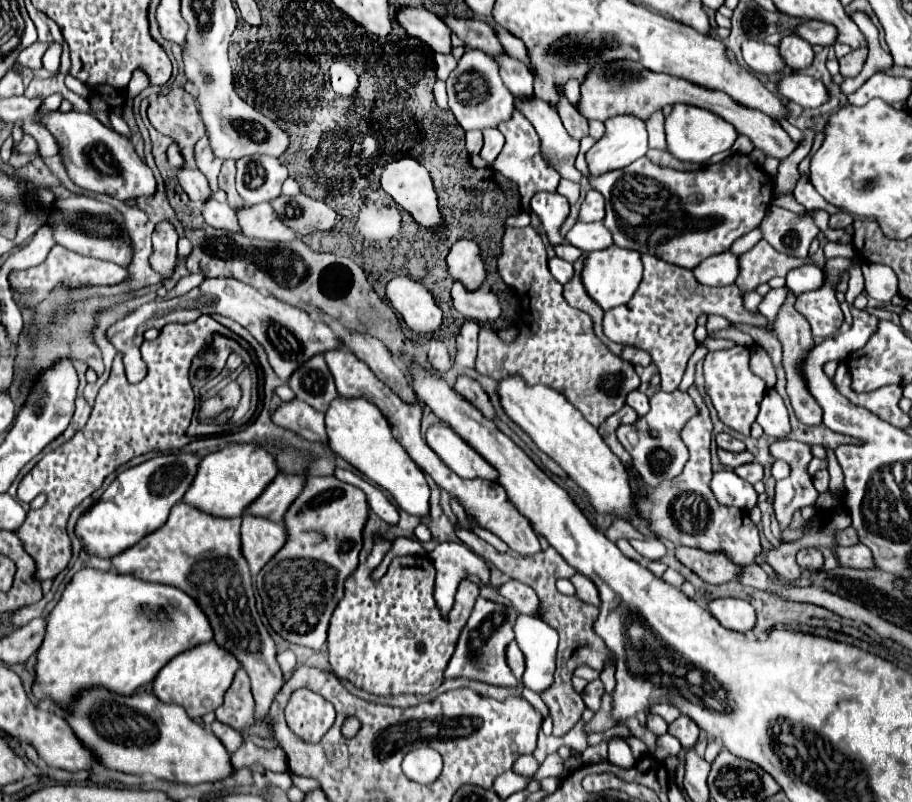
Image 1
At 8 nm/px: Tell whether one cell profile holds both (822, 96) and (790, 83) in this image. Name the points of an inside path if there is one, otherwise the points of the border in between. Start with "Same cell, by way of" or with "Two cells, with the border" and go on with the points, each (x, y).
Same cell, by way of (821, 95)

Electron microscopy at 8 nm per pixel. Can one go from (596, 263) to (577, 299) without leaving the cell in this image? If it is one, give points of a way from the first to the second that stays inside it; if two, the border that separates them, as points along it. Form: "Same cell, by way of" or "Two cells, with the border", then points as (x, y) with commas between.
Two cells, with the border (585, 255), (584, 268), (581, 274), (584, 289), (605, 311)

